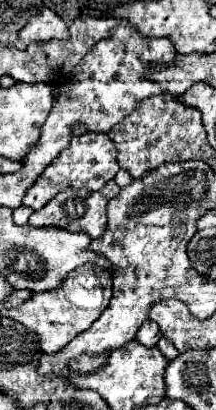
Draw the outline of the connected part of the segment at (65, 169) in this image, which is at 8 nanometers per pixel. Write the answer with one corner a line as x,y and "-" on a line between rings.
85,133
81,137
73,137
69,147
59,153
59,157
39,175
35,185
27,191
23,205
31,209
41,209
45,207
57,193
73,187
73,189
89,189
89,191
99,191
107,181
111,181
117,171
119,163
115,159
115,143
105,135
105,133

